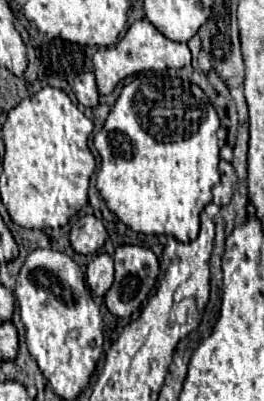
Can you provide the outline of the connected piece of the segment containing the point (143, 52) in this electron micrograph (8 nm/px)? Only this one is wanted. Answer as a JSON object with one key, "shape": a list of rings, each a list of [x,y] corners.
{"shape":[[[147,19],[135,21],[125,37],[121,41],[117,41],[113,47],[101,48],[95,53],[95,75],[97,75],[97,89],[101,95],[109,95],[115,85],[125,79],[131,73],[137,71],[147,71],[147,69],[167,69],[167,67],[175,67],[182,71],[192,74],[193,68],[191,63],[191,51],[187,47],[187,43],[175,43],[171,39],[167,39],[163,33],[159,33]]]}

